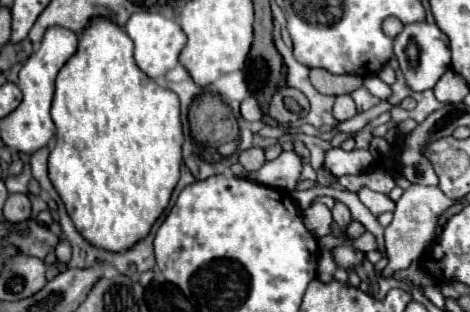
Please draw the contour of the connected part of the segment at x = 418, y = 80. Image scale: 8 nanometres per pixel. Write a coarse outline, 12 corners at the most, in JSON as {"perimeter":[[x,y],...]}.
{"perimeter":[[411,23],[393,41],[407,87],[433,89],[451,65],[449,39]]}

